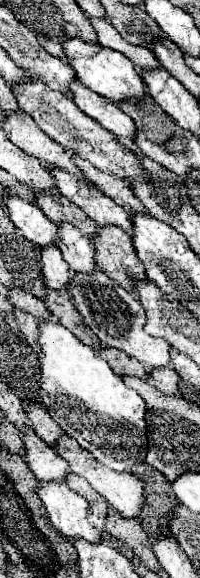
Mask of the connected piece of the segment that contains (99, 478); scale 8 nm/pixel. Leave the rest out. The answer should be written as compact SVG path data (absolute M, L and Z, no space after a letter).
M62 435L58 439L58 443L56 443L54 449L56 449L56 453L62 459L68 461L70 469L76 475L84 477L110 503L110 507L114 507L116 511L120 511L124 517L138 517L140 515L140 509L142 509L142 503L144 503L144 485L142 485L142 481L136 475L132 475L132 473L118 473L114 469L104 467L86 449L82 449L78 443L74 443L74 439L70 439L68 435Z

